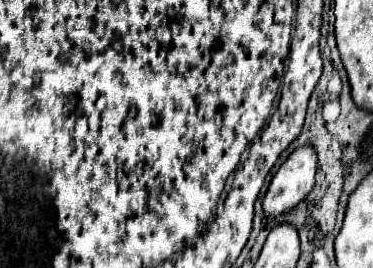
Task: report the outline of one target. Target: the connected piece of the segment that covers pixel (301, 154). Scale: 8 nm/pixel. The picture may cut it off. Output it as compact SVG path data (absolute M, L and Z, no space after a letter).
M302 146L274 174L262 200L266 216L280 216L298 206L312 190L316 174L316 152L312 146Z

